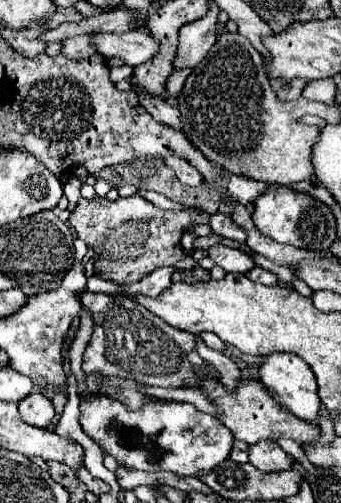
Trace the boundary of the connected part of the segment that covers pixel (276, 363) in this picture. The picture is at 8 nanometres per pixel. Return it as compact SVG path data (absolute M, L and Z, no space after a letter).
M268 354L264 356L260 368L260 382L270 388L270 392L276 396L276 400L280 400L280 404L288 406L290 412L294 412L296 416L300 416L302 420L316 420L318 416L318 408L320 408L320 398L318 398L318 386L316 386L316 378L310 370L310 366L296 354Z

